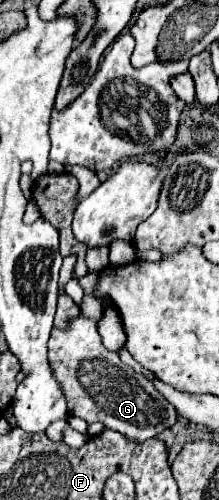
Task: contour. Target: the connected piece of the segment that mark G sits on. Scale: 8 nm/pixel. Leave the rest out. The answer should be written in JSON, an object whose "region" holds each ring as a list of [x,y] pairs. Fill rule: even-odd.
{"region":[[[79,316],[71,320],[65,332],[53,328],[49,340],[49,366],[67,400],[69,414],[83,418],[87,424],[101,422],[121,432],[127,440],[145,442],[171,428],[179,418],[175,406],[161,396],[149,378],[145,380],[143,374],[133,372],[129,366],[125,370],[119,354],[105,350],[95,320]],[[77,376],[85,376],[85,380],[77,380]]]}

